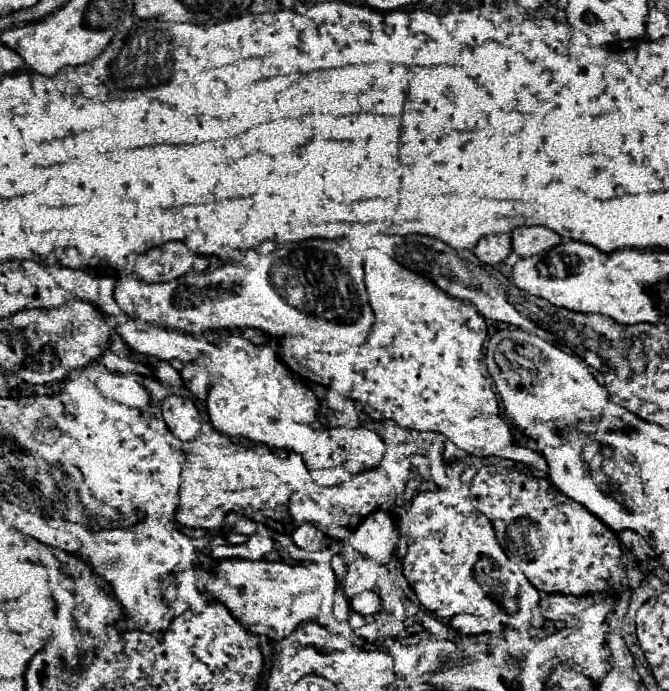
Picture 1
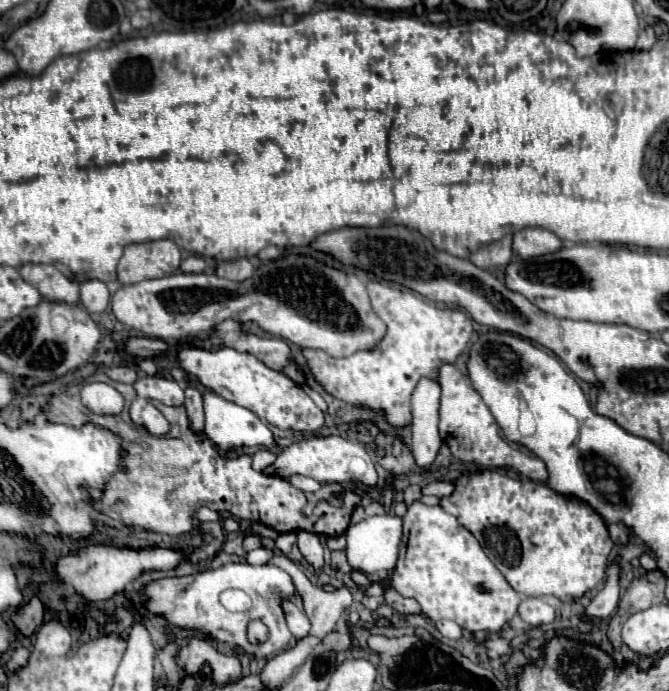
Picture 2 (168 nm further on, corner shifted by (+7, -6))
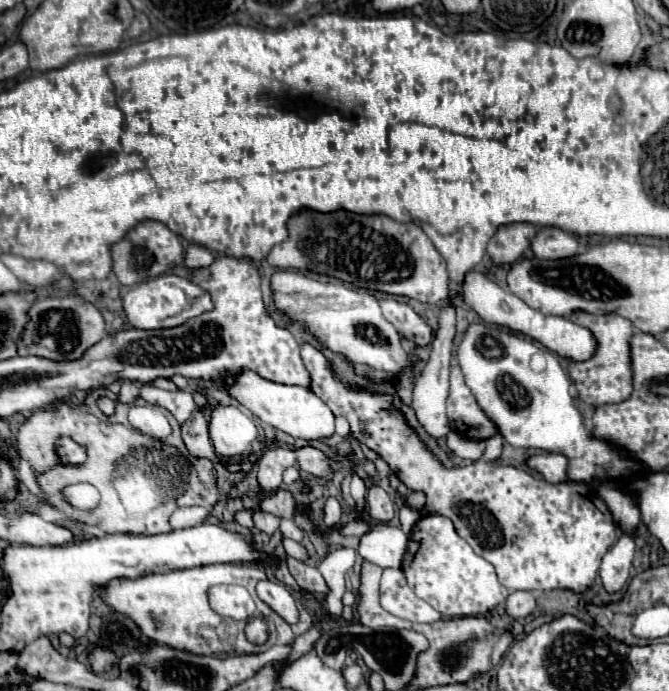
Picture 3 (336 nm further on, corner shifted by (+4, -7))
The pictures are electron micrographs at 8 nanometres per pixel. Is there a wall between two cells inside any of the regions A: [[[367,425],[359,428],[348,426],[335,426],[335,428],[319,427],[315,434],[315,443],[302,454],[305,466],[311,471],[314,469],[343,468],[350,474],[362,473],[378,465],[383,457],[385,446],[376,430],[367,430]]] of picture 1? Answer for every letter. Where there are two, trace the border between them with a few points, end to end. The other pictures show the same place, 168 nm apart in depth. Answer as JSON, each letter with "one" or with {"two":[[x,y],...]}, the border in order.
{"A":"one"}

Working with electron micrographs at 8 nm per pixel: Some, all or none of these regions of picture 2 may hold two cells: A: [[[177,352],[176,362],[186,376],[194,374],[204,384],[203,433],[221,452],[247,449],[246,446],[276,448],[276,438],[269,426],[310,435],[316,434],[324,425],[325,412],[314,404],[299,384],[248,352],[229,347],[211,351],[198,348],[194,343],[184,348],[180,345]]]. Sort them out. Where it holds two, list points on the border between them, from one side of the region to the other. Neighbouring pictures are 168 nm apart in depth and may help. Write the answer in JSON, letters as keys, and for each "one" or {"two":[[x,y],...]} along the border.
{"A":{"two":[[204,390],[208,388],[229,401],[247,407],[269,425]]}}

